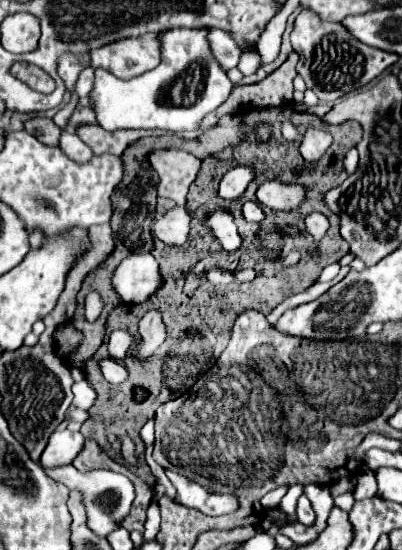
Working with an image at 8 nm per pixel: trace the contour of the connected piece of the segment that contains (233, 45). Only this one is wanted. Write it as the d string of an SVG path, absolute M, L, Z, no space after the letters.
M208 30L208 40L212 42L212 50L220 62L220 66L224 70L230 70L234 66L238 66L240 62L240 54L242 54L242 48L240 44L232 38L230 32L226 30Z

